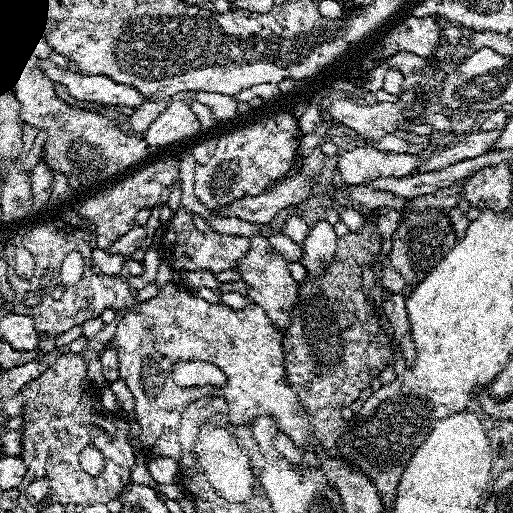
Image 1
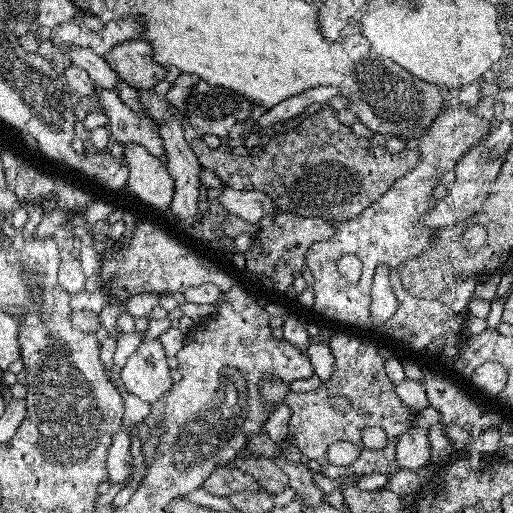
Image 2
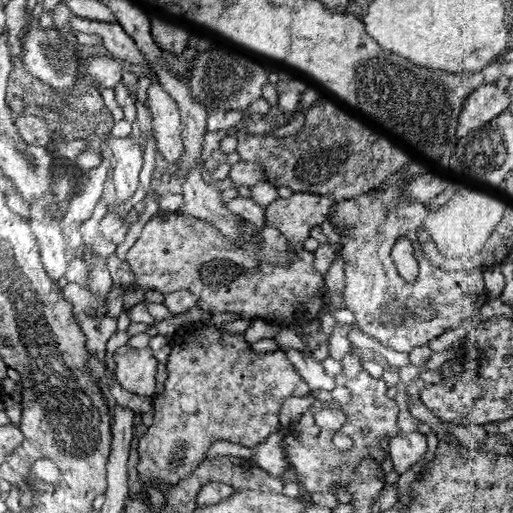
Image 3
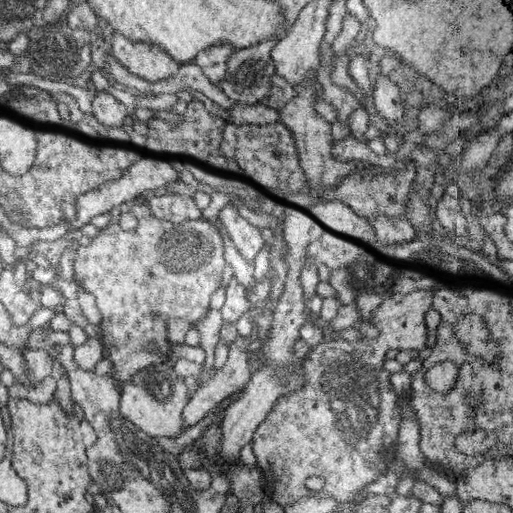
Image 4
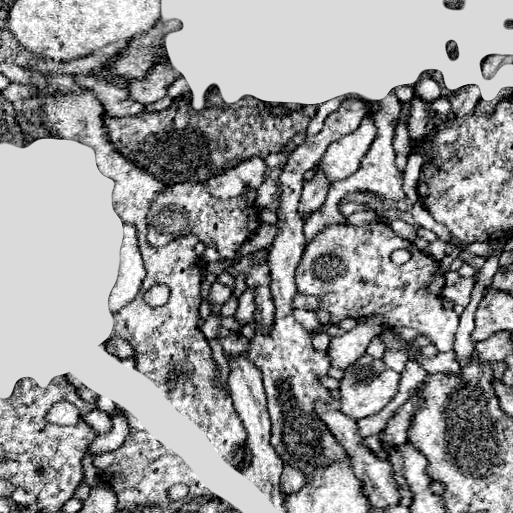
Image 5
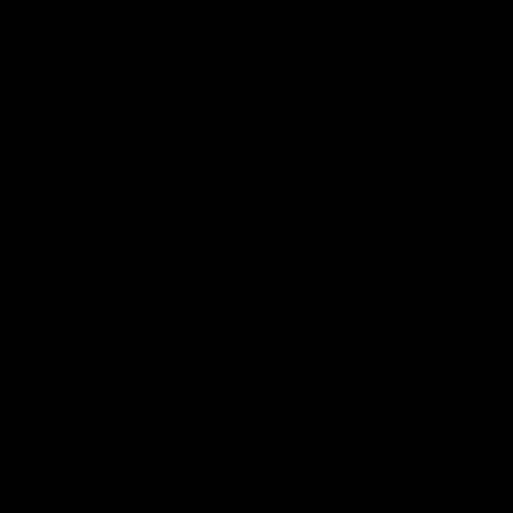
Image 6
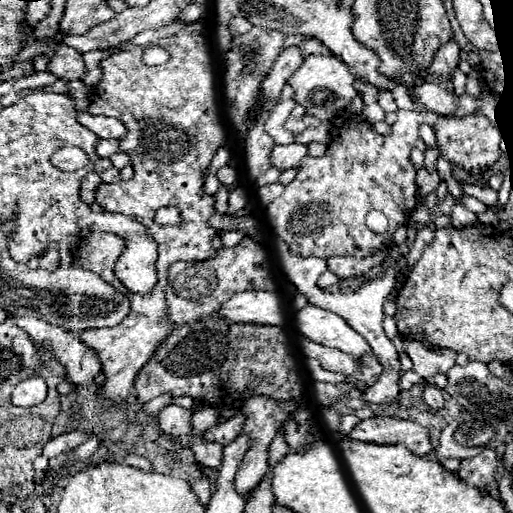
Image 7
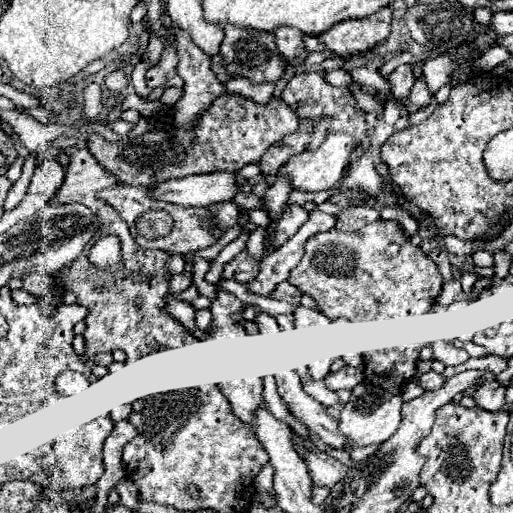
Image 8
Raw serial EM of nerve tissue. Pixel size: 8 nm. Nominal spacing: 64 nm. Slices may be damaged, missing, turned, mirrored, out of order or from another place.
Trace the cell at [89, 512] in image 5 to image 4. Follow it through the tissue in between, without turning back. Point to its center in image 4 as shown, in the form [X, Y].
[404, 512]

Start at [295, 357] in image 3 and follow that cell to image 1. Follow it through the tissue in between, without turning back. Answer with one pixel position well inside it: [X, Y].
[134, 238]

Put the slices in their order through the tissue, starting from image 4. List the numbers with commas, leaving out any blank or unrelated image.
4, 8, 7, 5, 2, 1, 3

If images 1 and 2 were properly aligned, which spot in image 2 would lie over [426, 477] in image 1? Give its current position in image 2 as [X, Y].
[435, 54]

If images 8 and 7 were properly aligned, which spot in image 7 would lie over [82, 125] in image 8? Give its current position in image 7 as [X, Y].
[128, 406]

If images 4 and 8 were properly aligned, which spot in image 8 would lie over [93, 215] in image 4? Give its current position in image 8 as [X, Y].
[423, 228]

